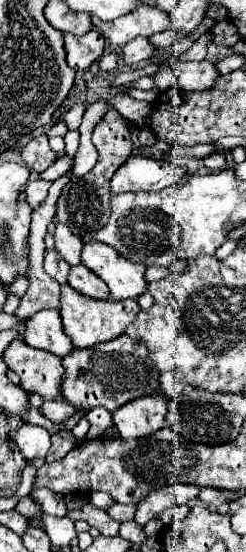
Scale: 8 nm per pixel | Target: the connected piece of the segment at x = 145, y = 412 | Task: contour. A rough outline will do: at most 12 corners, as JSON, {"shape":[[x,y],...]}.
{"shape":[[135,398],[111,412],[121,438],[143,438],[165,426],[167,400]]}

